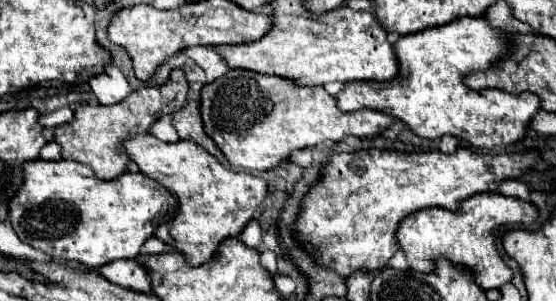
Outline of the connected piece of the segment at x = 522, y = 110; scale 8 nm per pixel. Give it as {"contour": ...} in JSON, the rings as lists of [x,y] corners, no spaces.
{"contour":[[[460,18],[438,28],[402,36],[394,44],[398,76],[394,80],[346,82],[334,96],[342,112],[362,108],[384,112],[402,120],[416,136],[436,140],[446,134],[468,142],[472,148],[508,146],[524,138],[530,116],[538,110],[538,98],[531,92],[510,94],[494,88],[472,90],[462,84],[462,74],[488,70],[492,62],[508,52],[508,34],[494,30],[482,18]]]}

